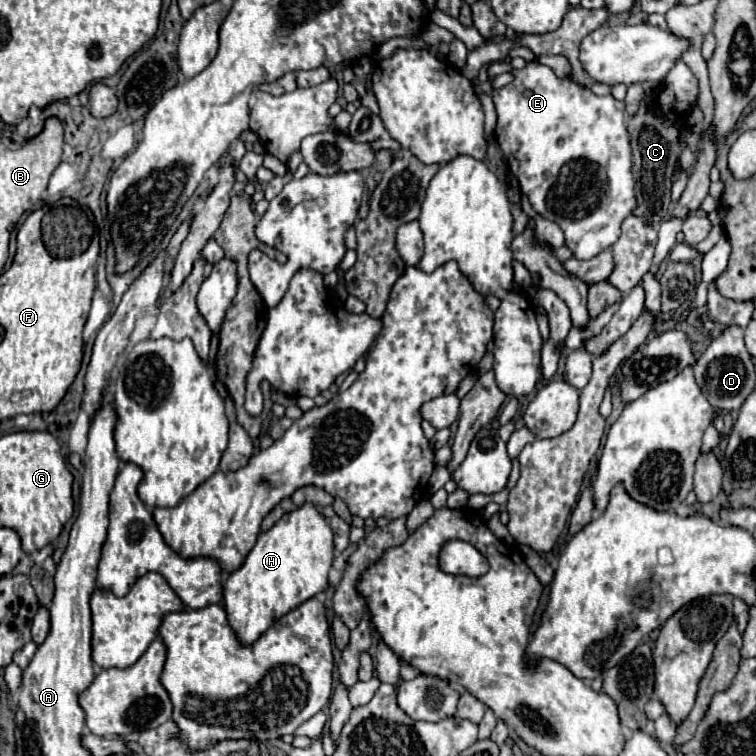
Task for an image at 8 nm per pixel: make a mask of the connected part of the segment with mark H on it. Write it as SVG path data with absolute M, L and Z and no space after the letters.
M306 503L284 515L270 531L260 533L244 565L224 583L224 609L242 645L258 641L282 615L328 589L328 571L334 559L334 541L328 521Z

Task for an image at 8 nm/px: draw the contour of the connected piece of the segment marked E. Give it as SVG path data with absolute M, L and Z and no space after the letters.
M530 61L524 69L514 71L514 81L492 91L498 111L496 141L504 153L510 173L518 179L522 193L544 219L558 223L566 235L566 245L576 259L592 259L612 247L620 237L622 221L638 207L634 195L632 147L624 121L624 101L612 95L596 95L570 77L558 79L550 67Z

